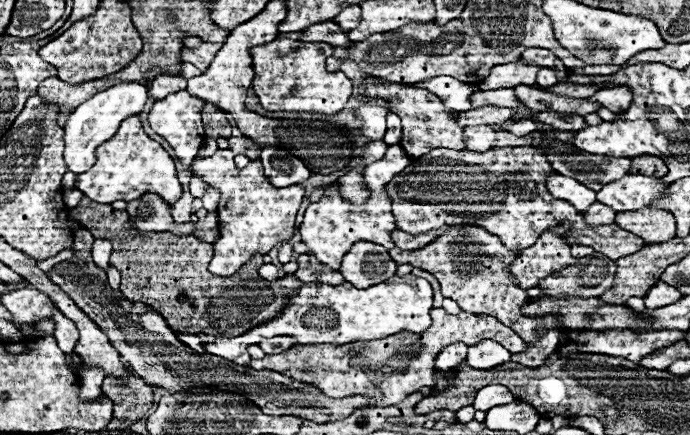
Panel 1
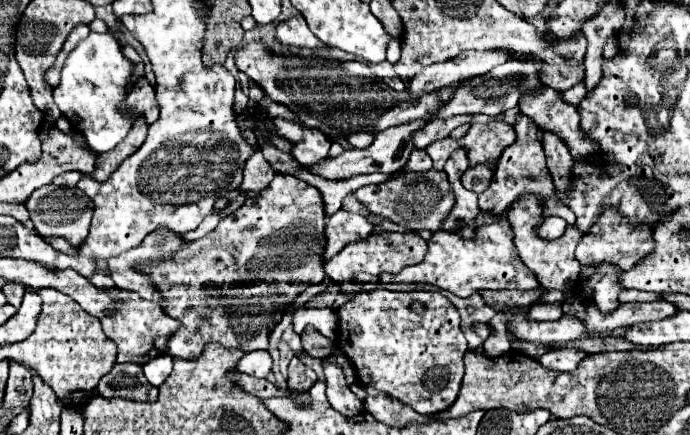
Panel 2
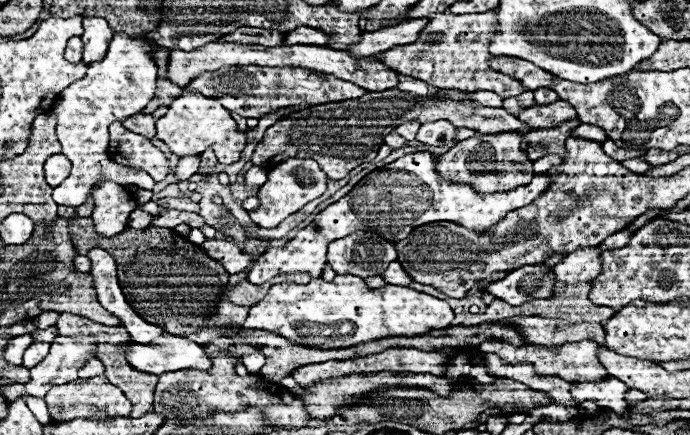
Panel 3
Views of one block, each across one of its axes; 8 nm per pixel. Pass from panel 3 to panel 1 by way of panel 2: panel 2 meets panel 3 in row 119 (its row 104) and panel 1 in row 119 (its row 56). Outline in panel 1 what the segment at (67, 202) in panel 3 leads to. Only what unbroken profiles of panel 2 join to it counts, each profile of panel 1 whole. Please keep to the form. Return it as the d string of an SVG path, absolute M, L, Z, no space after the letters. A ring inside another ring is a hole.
M138 82L116 84L116 86L112 86L104 92L94 94L92 98L88 98L84 104L80 104L68 116L68 120L64 124L64 142L66 142L64 160L66 160L70 172L82 174L82 172L90 170L96 164L96 148L116 134L122 120L142 112L142 108L146 104L146 98L148 98L146 92L148 92L148 88L138 84Z

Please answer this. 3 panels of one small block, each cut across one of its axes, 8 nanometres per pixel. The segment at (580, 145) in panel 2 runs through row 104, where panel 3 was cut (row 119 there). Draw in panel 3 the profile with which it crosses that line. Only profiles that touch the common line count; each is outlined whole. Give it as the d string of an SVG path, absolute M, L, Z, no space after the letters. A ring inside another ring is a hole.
M554 102L554 104L546 104L546 106L532 106L526 108L518 114L518 118L522 122L526 122L532 130L550 130L550 128L558 128L560 124L574 120L576 118L576 110L568 104L568 102Z

